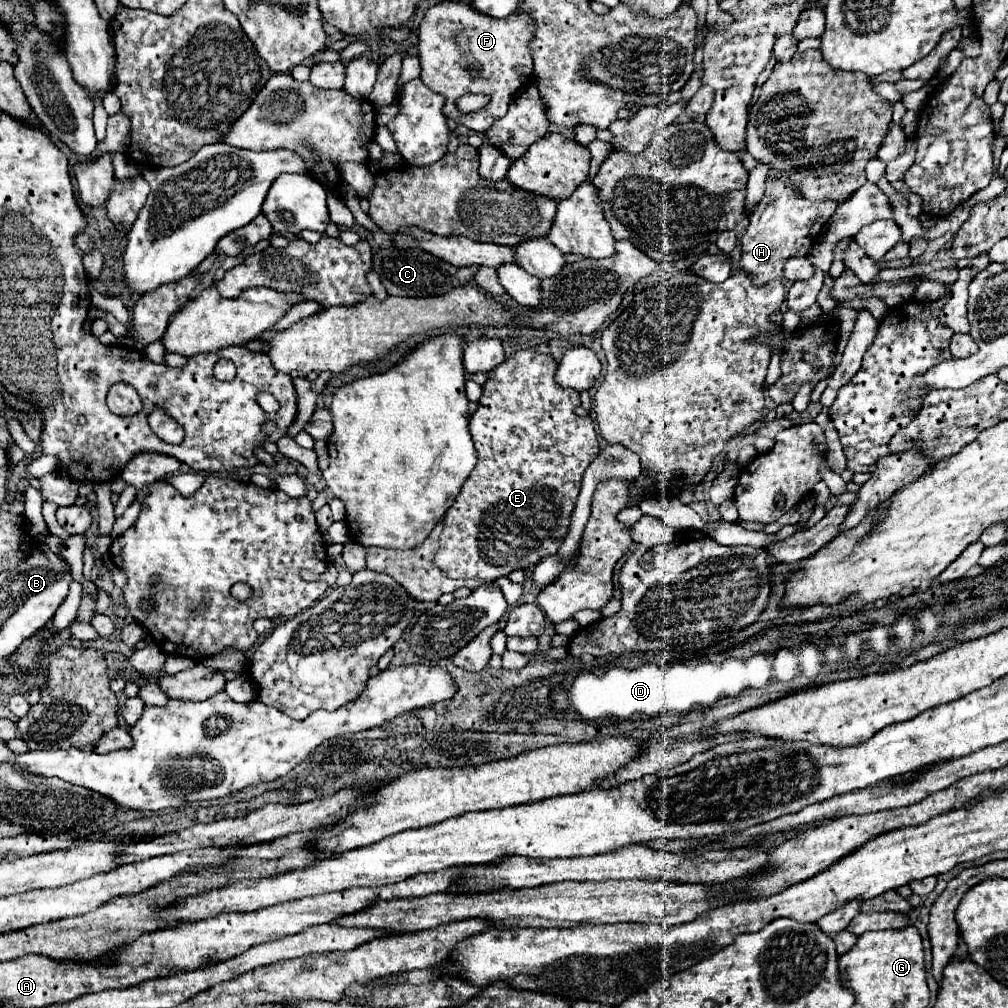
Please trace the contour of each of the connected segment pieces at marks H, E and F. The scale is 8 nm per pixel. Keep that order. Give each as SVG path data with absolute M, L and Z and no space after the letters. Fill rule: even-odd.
M769 169L763 199L751 209L751 223L741 237L741 271L749 275L755 287L761 287L769 279L783 279L783 263L787 263L791 257L807 257L811 253L837 205L839 203L835 203L835 199L805 199L799 187L795 187L787 175L781 175L777 169Z
M523 349L507 357L501 367L487 373L483 397L469 421L469 431L477 449L477 465L463 483L455 503L445 513L441 537L441 529L433 529L419 547L405 551L367 547L367 569L391 575L417 601L437 601L443 593L453 593L461 585L475 589L485 581L497 581L511 571L525 571L529 565L559 551L569 533L569 517L581 489L581 477L599 453L599 437L593 421L575 413L575 407L581 405L579 393L555 383L557 361L551 357L553 355Z
M441 1L427 9L421 25L419 25L419 59L421 59L421 79L423 83L433 89L435 93L445 97L445 115L453 119L459 125L465 125L473 131L487 131L491 123L501 119L507 113L507 107L511 99L517 95L517 91L527 83L531 77L531 49L529 43L535 37L535 21L527 13L513 13L507 19L491 19L489 15L483 15L475 11L469 3L461 1ZM483 93L489 97L489 103L473 113L461 113L457 109L457 99L463 95L475 95Z

